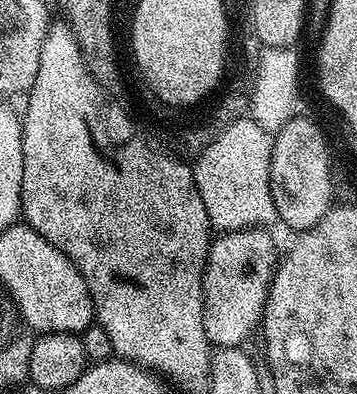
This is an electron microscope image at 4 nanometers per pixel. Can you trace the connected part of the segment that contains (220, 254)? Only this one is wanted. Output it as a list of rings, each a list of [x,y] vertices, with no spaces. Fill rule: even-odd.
[[[255,227],[253,229],[237,229],[231,233],[223,232],[215,236],[210,243],[210,250],[206,256],[206,269],[202,273],[202,310],[204,311],[204,335],[209,339],[211,346],[218,349],[237,349],[245,346],[246,340],[250,337],[250,332],[257,330],[262,323],[262,312],[266,306],[266,296],[270,290],[270,280],[274,278],[275,268],[280,260],[280,253],[274,250],[274,237],[271,230],[266,227]]]

